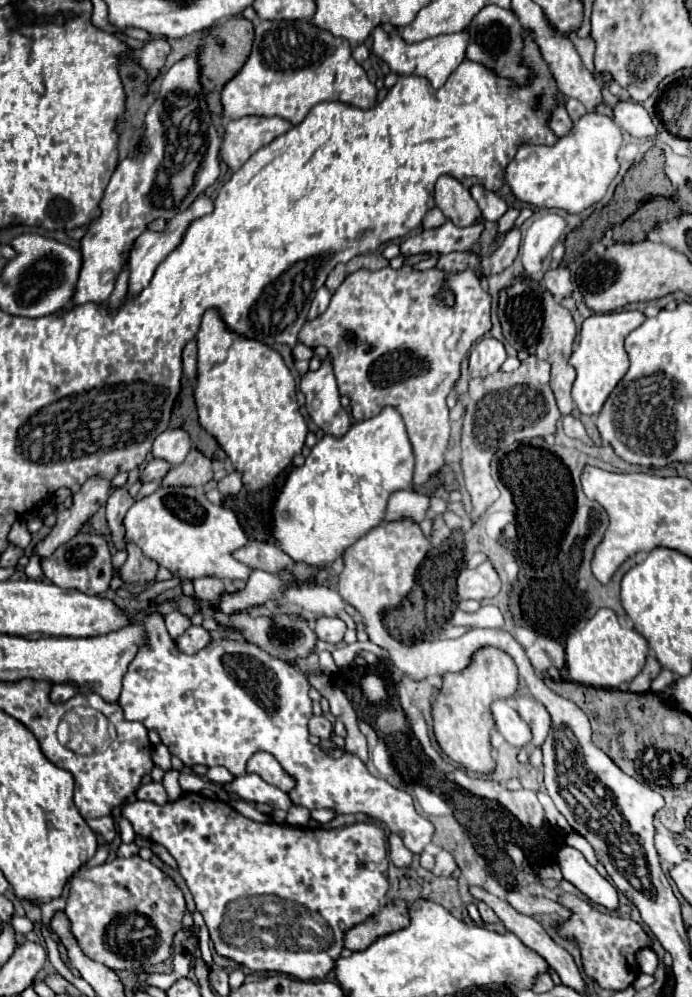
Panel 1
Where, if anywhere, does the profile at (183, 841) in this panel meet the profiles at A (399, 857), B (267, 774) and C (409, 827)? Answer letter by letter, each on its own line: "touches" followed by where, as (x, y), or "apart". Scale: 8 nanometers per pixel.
A: touches (386, 848)
B: apart
C: touches (379, 825)

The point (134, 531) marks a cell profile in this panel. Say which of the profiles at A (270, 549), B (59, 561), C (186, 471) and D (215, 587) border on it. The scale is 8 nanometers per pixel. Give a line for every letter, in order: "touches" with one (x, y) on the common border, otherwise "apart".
A: touches (238, 559)
B: apart
C: touches (182, 485)
D: touches (211, 575)

